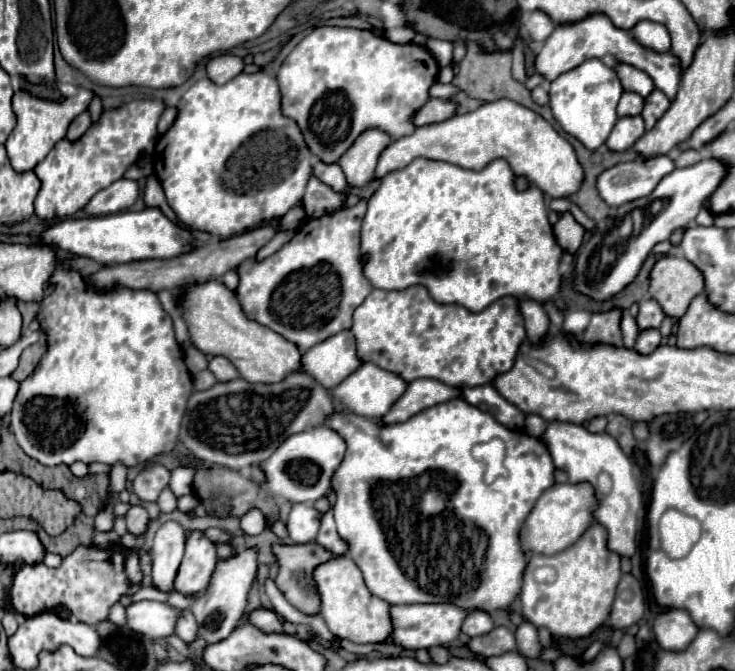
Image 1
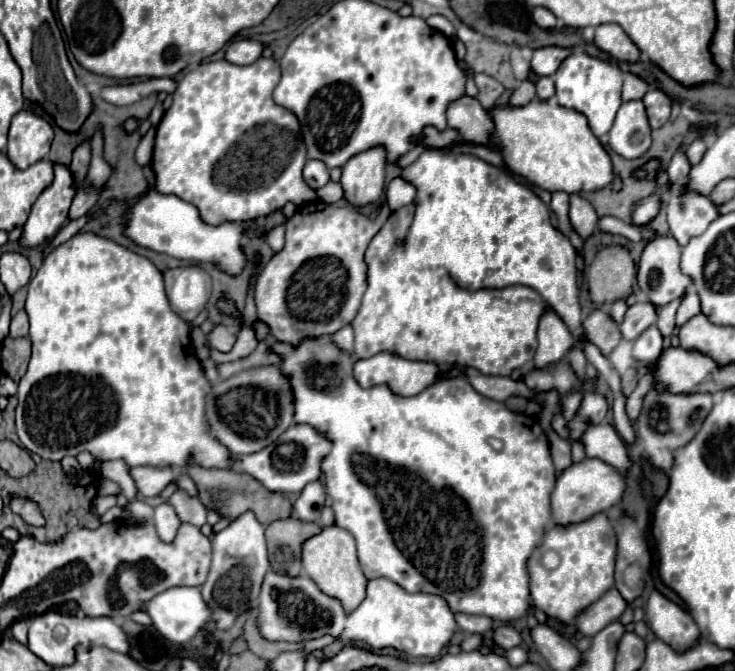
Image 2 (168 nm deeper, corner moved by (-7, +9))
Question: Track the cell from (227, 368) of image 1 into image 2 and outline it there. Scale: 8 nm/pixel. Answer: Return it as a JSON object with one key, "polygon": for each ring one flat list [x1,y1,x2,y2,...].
{"polygon":[[216,324,212,332,208,334,208,344,210,348,216,348,220,352,228,352,236,342,236,332,226,328,224,324]]}

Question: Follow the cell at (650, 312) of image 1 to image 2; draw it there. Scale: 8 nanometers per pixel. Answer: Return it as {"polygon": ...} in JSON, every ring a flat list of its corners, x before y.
{"polygon":[[636,302,630,306,624,314,624,320,620,324,620,332,624,340,638,338,648,326,656,322,656,310,652,302]]}

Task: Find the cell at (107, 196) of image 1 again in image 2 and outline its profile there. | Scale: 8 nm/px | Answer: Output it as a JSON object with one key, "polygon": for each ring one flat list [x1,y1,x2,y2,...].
{"polygon":[[80,188,80,192,76,192,74,200,72,200,72,206,70,206,70,212,68,212,68,218,70,220,76,220,76,218,82,218,98,200,98,194,100,190,92,190,92,188]]}

